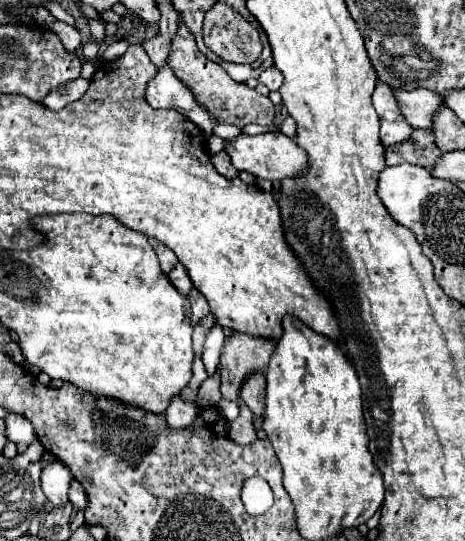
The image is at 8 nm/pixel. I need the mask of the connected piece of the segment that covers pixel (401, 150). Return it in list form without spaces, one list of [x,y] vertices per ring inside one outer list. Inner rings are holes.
[[[415,129],[409,141],[397,143],[387,149],[385,161],[387,165],[401,165],[401,163],[413,163],[425,169],[433,169],[437,159],[443,153],[437,151],[437,143],[433,143],[433,131],[421,131]]]

